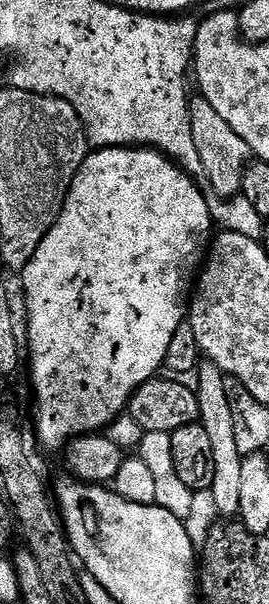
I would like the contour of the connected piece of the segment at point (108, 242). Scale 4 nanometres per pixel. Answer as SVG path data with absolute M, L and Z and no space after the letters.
M101 147L93 150L82 161L66 205L58 221L42 237L42 245L34 257L24 266L24 291L22 297L28 306L28 341L26 350L32 354L32 387L36 390L36 435L40 443L50 450L59 452L69 441L89 433L100 433L117 418L125 414L132 394L146 381L157 378L164 367L166 349L174 337L174 329L186 321L186 312L190 306L190 296L194 291L194 276L201 270L206 259L206 252L214 238L214 224L208 195L200 192L195 178L178 163L173 163L167 155L146 147Z

